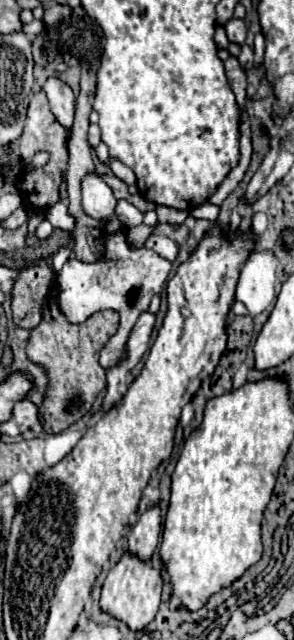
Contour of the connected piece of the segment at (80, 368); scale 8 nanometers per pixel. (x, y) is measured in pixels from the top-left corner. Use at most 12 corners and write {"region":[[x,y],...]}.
{"region":[[50,293],[26,353],[48,367],[40,407],[62,433],[106,387],[100,349],[116,311],[72,325]]}

